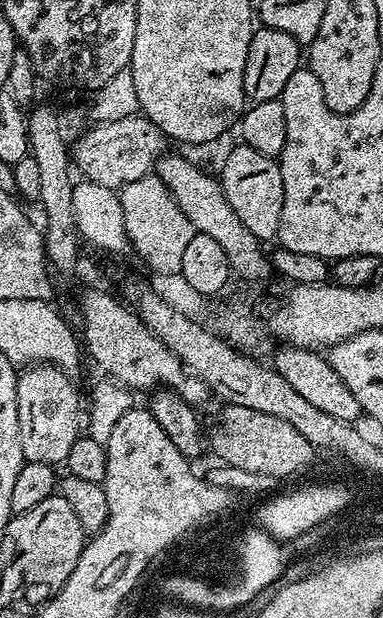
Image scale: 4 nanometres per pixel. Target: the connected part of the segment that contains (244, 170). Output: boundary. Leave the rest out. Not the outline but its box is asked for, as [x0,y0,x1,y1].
[218,143,282,243]

